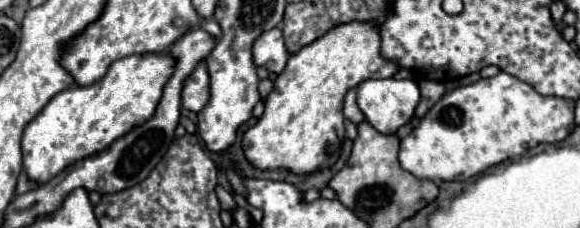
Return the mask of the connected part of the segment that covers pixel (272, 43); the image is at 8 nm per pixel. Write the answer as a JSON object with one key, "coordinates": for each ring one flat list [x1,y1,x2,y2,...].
{"coordinates":[[279,27,261,33,253,43,253,61,257,67,265,67,271,73,281,73,287,65,289,53,283,43]]}

